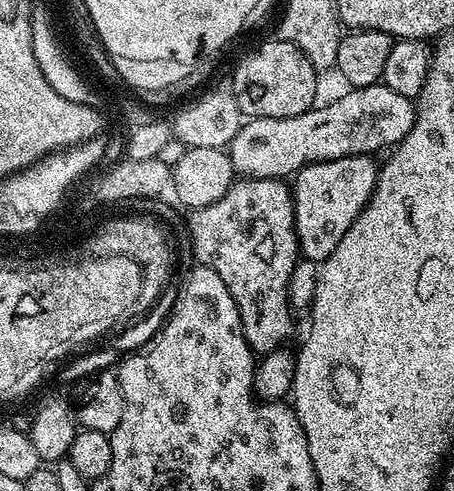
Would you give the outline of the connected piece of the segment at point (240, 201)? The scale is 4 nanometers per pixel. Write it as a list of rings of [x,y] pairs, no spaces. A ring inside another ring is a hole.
[[[243,178],[242,180],[236,180],[232,182],[231,187],[225,192],[225,196],[221,196],[221,200],[217,200],[200,210],[190,211],[189,217],[191,219],[187,222],[187,230],[191,233],[191,250],[195,253],[194,261],[200,266],[213,268],[213,272],[217,272],[217,276],[221,276],[221,280],[225,280],[225,288],[229,288],[229,296],[233,296],[233,300],[237,304],[237,312],[241,316],[241,324],[243,325],[243,335],[249,344],[249,348],[259,356],[280,349],[286,343],[283,341],[291,334],[291,314],[293,314],[293,307],[288,301],[288,290],[295,264],[301,258],[299,241],[295,235],[295,209],[293,208],[293,200],[291,199],[291,186],[286,181],[278,178]]]

